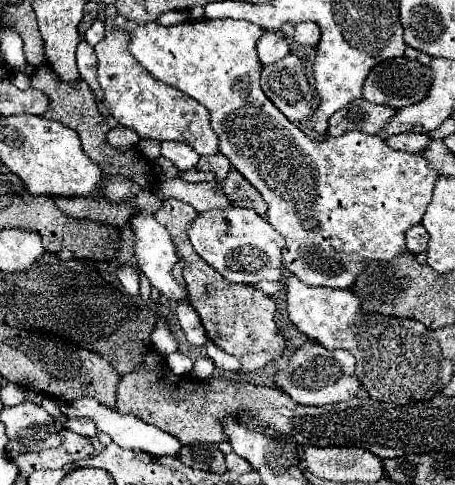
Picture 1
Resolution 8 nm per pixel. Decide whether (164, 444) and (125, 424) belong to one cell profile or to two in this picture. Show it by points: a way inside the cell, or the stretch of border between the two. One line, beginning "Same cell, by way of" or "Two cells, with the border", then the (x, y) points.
Same cell, by way of (145, 437)

